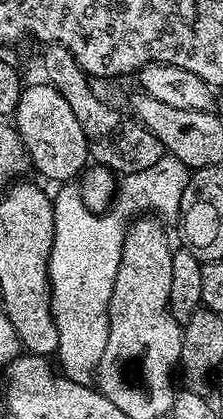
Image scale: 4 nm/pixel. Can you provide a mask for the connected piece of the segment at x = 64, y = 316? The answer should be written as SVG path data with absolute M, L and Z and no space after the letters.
M163 154L160 162L148 166L148 170L140 170L131 176L122 176L116 188L116 195L109 208L104 212L94 212L86 208L82 201L79 185L66 182L61 185L54 201L54 241L50 255L50 305L56 322L56 330L60 334L57 363L62 375L77 384L93 385L100 366L100 358L104 358L104 346L108 346L108 330L110 329L110 299L112 286L116 286L116 274L122 261L122 243L126 238L128 225L139 215L141 208L151 208L155 217L169 222L175 219L180 210L180 198L184 198L184 186L188 186L191 169L180 162L180 158Z

